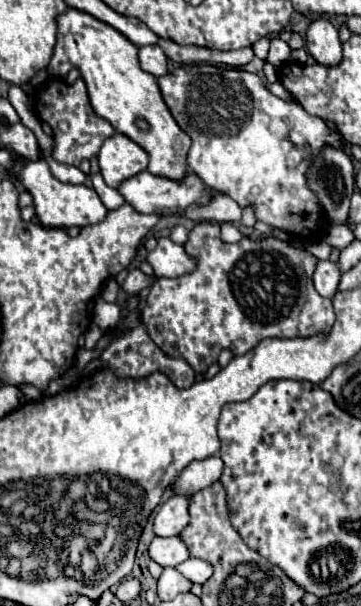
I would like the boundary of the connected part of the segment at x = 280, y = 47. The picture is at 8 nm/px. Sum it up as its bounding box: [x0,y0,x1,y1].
[267,37,291,67]

